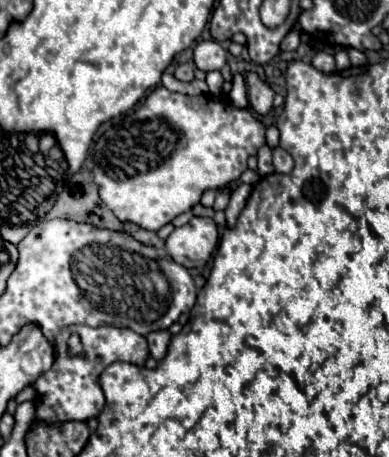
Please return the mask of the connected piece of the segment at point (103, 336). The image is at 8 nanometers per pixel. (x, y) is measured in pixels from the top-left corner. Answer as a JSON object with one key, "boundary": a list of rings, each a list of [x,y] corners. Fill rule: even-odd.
{"boundary":[[[72,325],[68,329],[60,331],[60,337],[56,337],[58,357],[52,365],[52,369],[38,377],[34,383],[36,395],[36,419],[40,421],[86,421],[90,417],[98,417],[102,411],[102,389],[100,389],[100,373],[116,361],[126,361],[134,365],[144,365],[148,357],[148,343],[146,337],[140,337],[138,333],[132,333],[132,329],[120,329],[114,325],[102,325],[102,327],[88,327],[88,325]],[[76,333],[82,341],[84,355],[74,357],[68,353],[68,339]]]}

